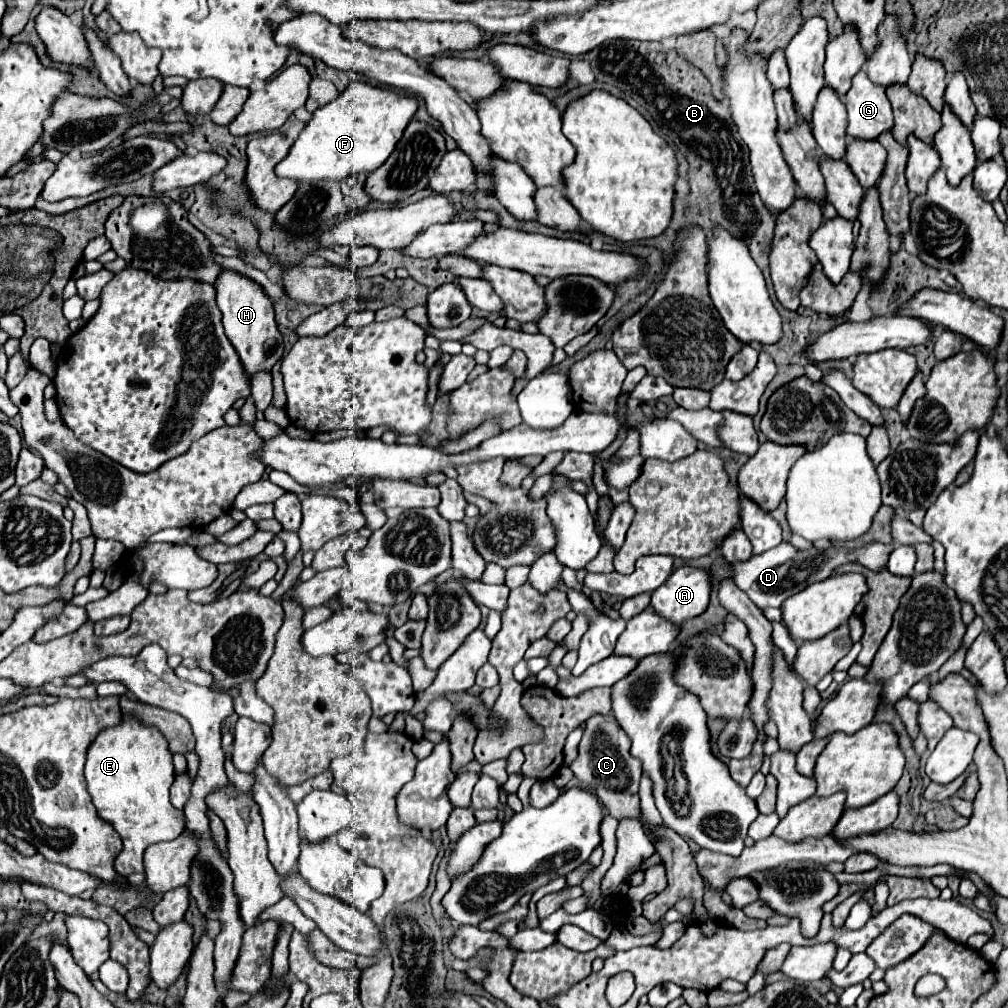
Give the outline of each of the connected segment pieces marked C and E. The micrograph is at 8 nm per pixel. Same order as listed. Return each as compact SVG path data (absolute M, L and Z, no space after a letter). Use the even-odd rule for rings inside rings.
M593 715L585 721L583 727L583 739L579 745L579 757L569 765L573 775L593 793L599 797L599 801L607 807L607 811L615 819L623 817L633 817L639 819L641 809L639 809L639 779L641 779L641 765L639 759L629 755L631 741L623 733L621 725L615 721L613 715Z
M123 717L117 727L101 731L87 753L85 779L99 817L109 821L123 839L123 851L115 859L119 875L143 873L143 849L151 843L171 841L183 833L185 815L169 801L169 787L175 781L173 753L167 739L155 727L145 727L135 719Z

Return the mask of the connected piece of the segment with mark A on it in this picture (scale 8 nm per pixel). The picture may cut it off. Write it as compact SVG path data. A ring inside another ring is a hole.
M679 567L669 579L653 591L651 607L657 615L681 625L701 615L709 605L709 573L695 567Z

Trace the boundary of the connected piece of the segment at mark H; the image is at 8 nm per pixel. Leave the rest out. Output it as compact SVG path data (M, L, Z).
M223 269L215 281L215 289L217 289L217 305L223 313L225 335L237 349L237 353L247 369L247 375L251 377L257 371L271 371L271 367L283 355L283 339L281 339L281 333L277 331L273 303L265 295L263 287L257 281L245 277L237 271Z

